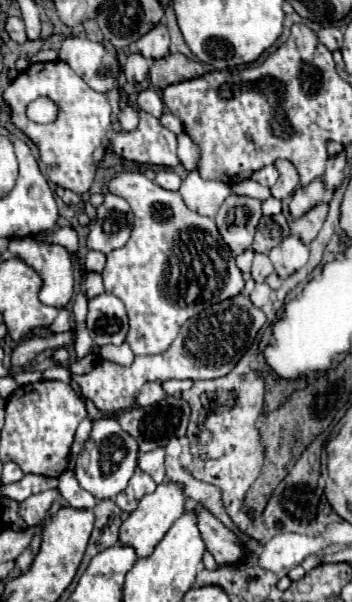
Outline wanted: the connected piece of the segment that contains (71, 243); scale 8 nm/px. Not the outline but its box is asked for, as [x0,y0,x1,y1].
[38,227,78,257]

